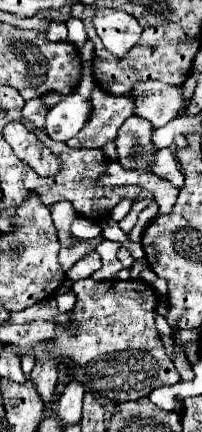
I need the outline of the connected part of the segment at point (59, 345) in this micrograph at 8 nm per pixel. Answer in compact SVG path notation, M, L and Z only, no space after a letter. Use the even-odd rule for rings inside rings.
M84 278L84 280L74 282L74 290L90 290L90 294L106 294L106 296L90 298L90 300L94 300L94 310L90 310L88 320L74 320L74 328L56 326L56 338L54 340L50 340L48 344L38 344L36 348L16 348L16 352L20 356L32 354L36 358L44 352L50 352L58 360L68 356L74 360L72 370L76 374L76 380L80 384L84 384L84 388L88 392L92 392L96 396L104 396L108 400L118 400L118 402L140 400L140 398L148 396L158 386L180 382L180 374L174 368L172 358L164 352L162 340L158 336L158 330L156 330L156 322L154 322L156 294L148 284L144 284L140 280L108 280L108 282L102 280L102 282L96 282L92 278Z

